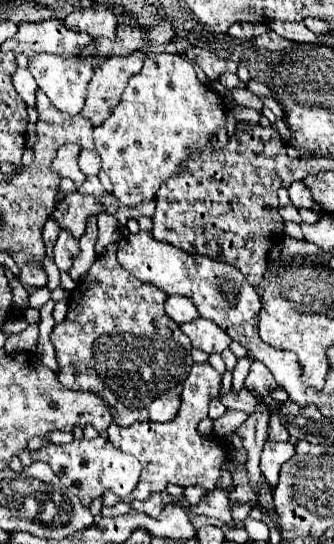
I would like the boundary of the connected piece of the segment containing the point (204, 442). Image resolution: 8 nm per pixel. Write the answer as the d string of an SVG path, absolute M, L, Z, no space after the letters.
M195 363L187 375L187 381L181 393L181 407L175 419L167 423L133 423L131 427L119 427L111 423L111 427L107 429L109 441L123 453L137 457L143 467L141 479L129 499L143 501L153 491L157 493L165 491L169 483L179 485L179 487L203 485L205 491L209 493L215 489L215 483L219 479L219 467L227 467L233 473L233 485L229 491L231 505L235 503L251 503L253 507L257 505L257 493L249 483L245 467L235 469L231 465L227 443L219 439L217 435L201 437L197 433L197 423L203 419L203 415L207 415L207 405L213 397L219 395L219 387L221 387L221 375L209 363Z

